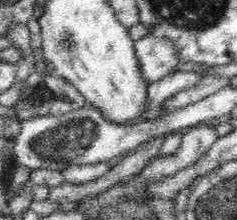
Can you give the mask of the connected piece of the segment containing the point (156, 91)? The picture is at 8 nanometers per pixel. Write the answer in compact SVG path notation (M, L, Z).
M177 71L177 73L171 73L163 77L163 79L151 82L149 84L149 107L153 111L151 111L151 115L147 119L159 117L159 113L157 113L159 105L169 101L169 99L173 99L181 91L195 87L195 84L201 79L202 76L196 72Z

